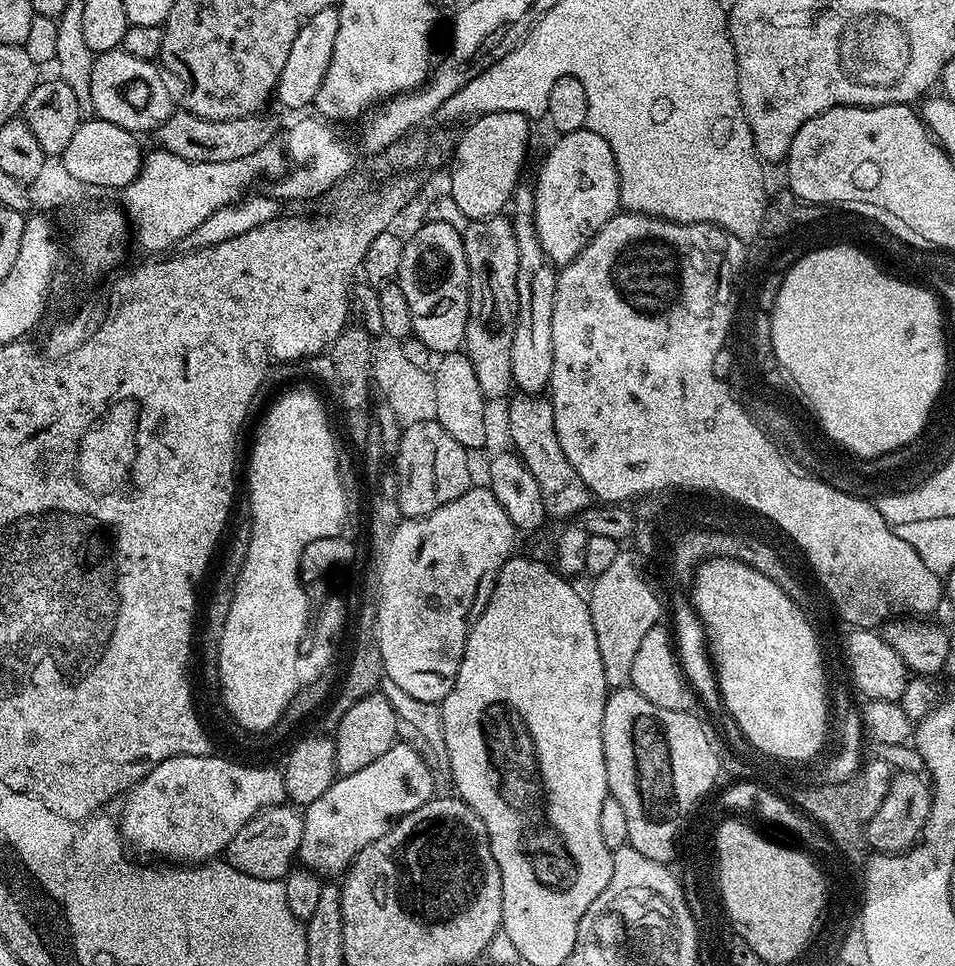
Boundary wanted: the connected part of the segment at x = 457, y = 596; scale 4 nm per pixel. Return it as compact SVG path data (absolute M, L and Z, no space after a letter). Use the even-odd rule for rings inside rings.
M470 487L462 498L454 498L454 502L446 502L446 506L438 506L438 510L425 516L401 519L388 546L384 598L380 605L381 639L389 650L392 649L396 680L403 684L406 693L423 702L440 704L450 694L458 666L462 666L466 638L482 614L502 566L514 555L512 547L518 539L516 528L491 487L483 487Z

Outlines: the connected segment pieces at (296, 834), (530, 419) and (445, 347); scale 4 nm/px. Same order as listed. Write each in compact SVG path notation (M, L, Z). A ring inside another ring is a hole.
M291 803L275 804L273 808L262 810L250 822L246 822L246 826L242 826L242 830L238 830L238 834L234 834L234 838L229 842L226 849L227 863L233 864L235 868L254 878L284 880L293 871L292 860L294 864L300 850L303 825L303 815Z
M516 394L507 401L507 404L508 436L516 443L514 445L516 455L522 458L530 474L538 478L538 486L542 490L545 501L552 506L555 504L587 505L590 500L588 487L582 482L578 470L570 466L570 458L566 458L562 450L562 442L558 442L558 430L554 426L551 399L540 394Z
M437 220L424 222L412 237L404 240L398 282L402 286L402 294L406 294L406 306L410 306L412 336L420 340L432 354L461 351L468 317L468 267L461 229L446 226L446 222Z

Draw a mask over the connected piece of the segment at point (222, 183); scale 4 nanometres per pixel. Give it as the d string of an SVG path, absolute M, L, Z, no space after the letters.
M276 142L267 144L249 157L231 162L189 163L159 148L148 150L138 176L121 193L135 247L137 244L140 249L152 252L148 254L165 253L162 251L174 244L179 245L186 234L196 230L215 210L238 202L245 193L243 191L258 176L283 175L288 160L283 147L278 145Z

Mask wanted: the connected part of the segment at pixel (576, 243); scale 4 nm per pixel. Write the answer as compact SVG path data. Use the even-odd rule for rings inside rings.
M585 126L557 135L555 139L552 149L545 154L544 161L540 164L540 173L536 176L532 217L542 250L553 265L563 266L574 262L576 255L596 237L598 230L602 230L602 226L606 226L606 222L610 222L610 218L621 211L620 183L614 150L610 150L610 144L606 142L606 138L602 138L602 134L594 134Z

